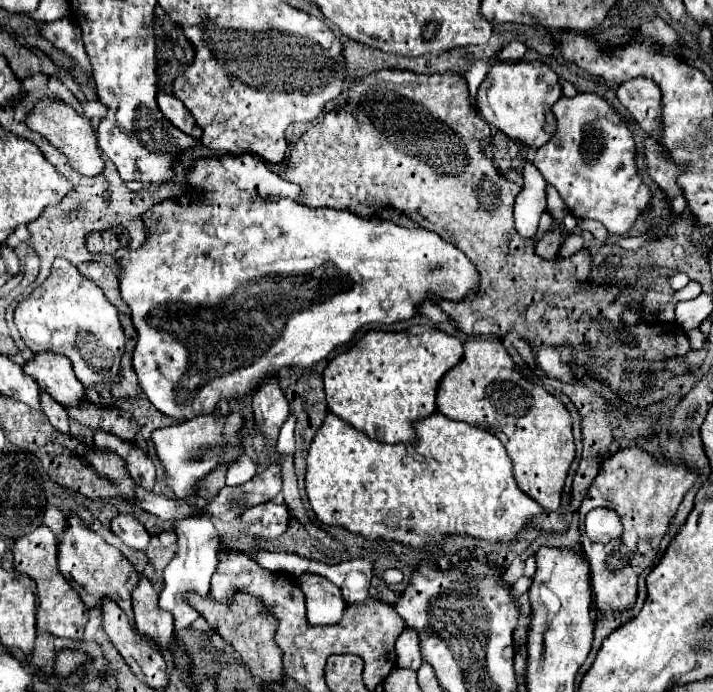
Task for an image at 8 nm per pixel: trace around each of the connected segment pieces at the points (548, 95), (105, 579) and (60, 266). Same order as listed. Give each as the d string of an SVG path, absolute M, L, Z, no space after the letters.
M497 62L477 92L477 108L483 118L501 130L507 138L531 148L541 148L555 134L555 116L551 106L561 98L557 74L541 62Z
M71 516L67 520L67 530L63 532L61 544L59 544L59 570L67 578L67 582L79 592L81 600L89 608L101 608L103 600L109 598L119 604L119 608L127 614L129 622L133 624L133 600L131 592L139 584L139 574L135 572L133 564L113 546L103 542L99 534L95 534L89 526L85 526L79 516Z
M57 258L51 276L17 306L15 326L35 354L53 352L67 356L85 388L117 380L125 352L125 334L119 314L103 290L65 258Z

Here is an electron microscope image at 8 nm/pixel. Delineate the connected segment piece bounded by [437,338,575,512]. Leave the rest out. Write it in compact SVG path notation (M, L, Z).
M469 338L465 342L465 356L463 360L445 374L445 378L439 384L437 392L437 408L441 414L445 414L451 420L461 420L471 426L479 426L483 430L491 430L503 446L507 448L513 466L515 466L515 480L519 488L537 500L539 506L543 506L549 512L555 512L561 506L561 492L563 484L569 472L571 462L575 460L575 442L573 442L573 428L571 428L571 416L569 410L557 400L553 394L549 394L541 386L525 386L523 376L517 372L515 362L507 354L501 342L491 340L475 340Z

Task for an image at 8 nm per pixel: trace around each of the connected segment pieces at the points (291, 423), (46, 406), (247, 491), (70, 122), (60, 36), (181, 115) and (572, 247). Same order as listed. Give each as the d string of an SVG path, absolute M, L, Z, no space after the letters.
M289 414L287 420L283 422L279 430L279 440L277 440L277 452L281 454L293 454L295 452L295 438L293 438L293 428L295 428L295 416Z
M41 394L41 410L53 424L63 434L69 434L69 416L61 404L57 404L49 394Z
M271 464L265 472L257 474L253 480L219 492L215 500L207 504L207 514L219 520L233 520L241 516L247 508L273 500L281 492L281 470L277 464Z
M41 100L27 118L27 126L33 132L39 132L51 146L55 146L61 154L69 158L69 164L75 172L83 176L99 176L105 168L101 158L101 150L97 148L97 136L89 120L81 118L69 104L61 100Z
M61 18L55 22L45 22L41 26L41 34L45 36L45 40L49 40L57 50L63 50L69 58L73 58L73 62L77 64L77 68L81 72L85 72L91 80L93 68L89 62L89 56L85 52L83 40L81 40L81 28L77 26L77 22L73 22L73 18Z
M163 92L157 94L157 102L159 102L159 108L165 114L165 118L175 128L179 128L181 132L185 132L185 134L189 134L193 138L201 136L201 128L197 126L197 122L193 122L193 116L189 114L189 110L185 110L183 102L179 102L175 96L167 96Z
M569 234L559 250L559 258L567 258L567 256L579 252L581 248L583 248L583 238L579 234Z

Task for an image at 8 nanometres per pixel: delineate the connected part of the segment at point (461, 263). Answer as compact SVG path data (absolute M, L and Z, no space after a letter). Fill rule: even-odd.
M225 156L221 160L195 160L193 168L187 172L187 182L195 190L195 200L183 208L175 200L165 200L153 206L145 216L145 226L149 236L139 250L127 250L119 258L121 270L121 296L131 308L131 320L137 330L137 346L133 352L133 368L139 376L139 386L151 404L161 410L165 416L173 420L191 420L199 412L209 414L215 410L219 400L243 400L259 382L279 372L281 368L307 368L315 362L327 358L337 346L347 344L355 332L365 324L393 324L403 322L415 316L417 304L427 300L429 294L437 294L449 300L463 300L469 290L477 286L477 270L467 260L461 250L453 248L449 242L441 240L435 232L427 232L423 228L401 228L393 222L375 222L375 218L365 220L349 210L335 210L335 208L307 208L301 206L299 200L299 186L281 180L271 170L265 168L265 162L259 156ZM267 196L279 196L279 202L267 202Z

